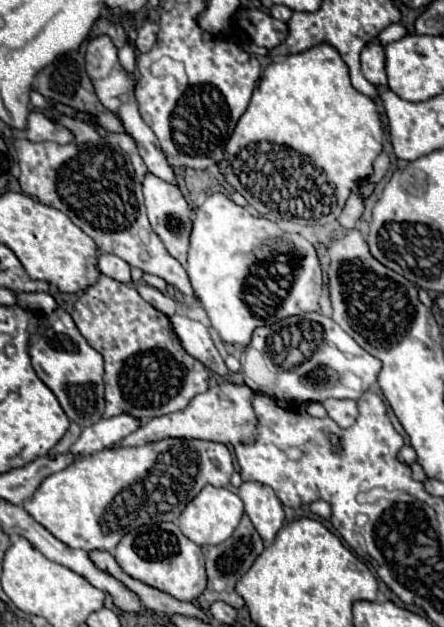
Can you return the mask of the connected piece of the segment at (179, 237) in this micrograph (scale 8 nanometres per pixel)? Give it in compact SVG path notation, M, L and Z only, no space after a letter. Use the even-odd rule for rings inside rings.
M146 174L144 178L144 198L146 198L146 210L148 210L148 220L152 224L152 230L160 236L160 240L164 242L168 254L176 260L184 262L184 248L186 242L190 240L190 232L192 232L192 208L188 206L186 198L182 196L178 186L166 184L164 180L158 180L154 174ZM180 246L180 250L176 250Z

